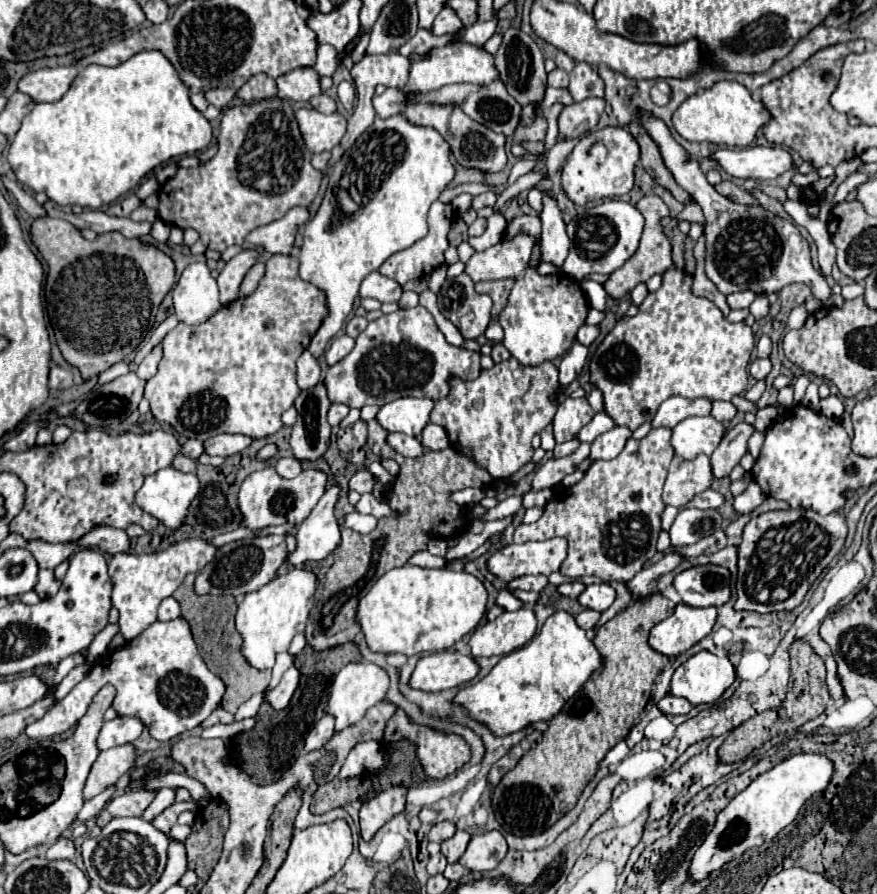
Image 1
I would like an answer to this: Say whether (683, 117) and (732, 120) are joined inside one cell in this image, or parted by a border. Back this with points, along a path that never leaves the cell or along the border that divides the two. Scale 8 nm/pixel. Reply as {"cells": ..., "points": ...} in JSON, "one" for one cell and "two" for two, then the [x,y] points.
{"cells":"one","points":[[709,124]]}

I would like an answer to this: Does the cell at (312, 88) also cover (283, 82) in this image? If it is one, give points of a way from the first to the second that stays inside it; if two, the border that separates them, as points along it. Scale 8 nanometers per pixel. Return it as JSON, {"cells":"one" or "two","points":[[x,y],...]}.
{"cells":"one","points":[[297,92]]}

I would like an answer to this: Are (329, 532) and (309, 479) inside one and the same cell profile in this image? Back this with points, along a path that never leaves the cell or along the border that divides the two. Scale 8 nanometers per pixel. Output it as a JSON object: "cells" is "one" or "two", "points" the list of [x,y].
{"cells":"two","points":[[296,526],[300,525],[310,515],[310,512],[312,512],[312,510],[316,507],[318,500],[322,498],[324,492],[326,492],[327,489]]}

